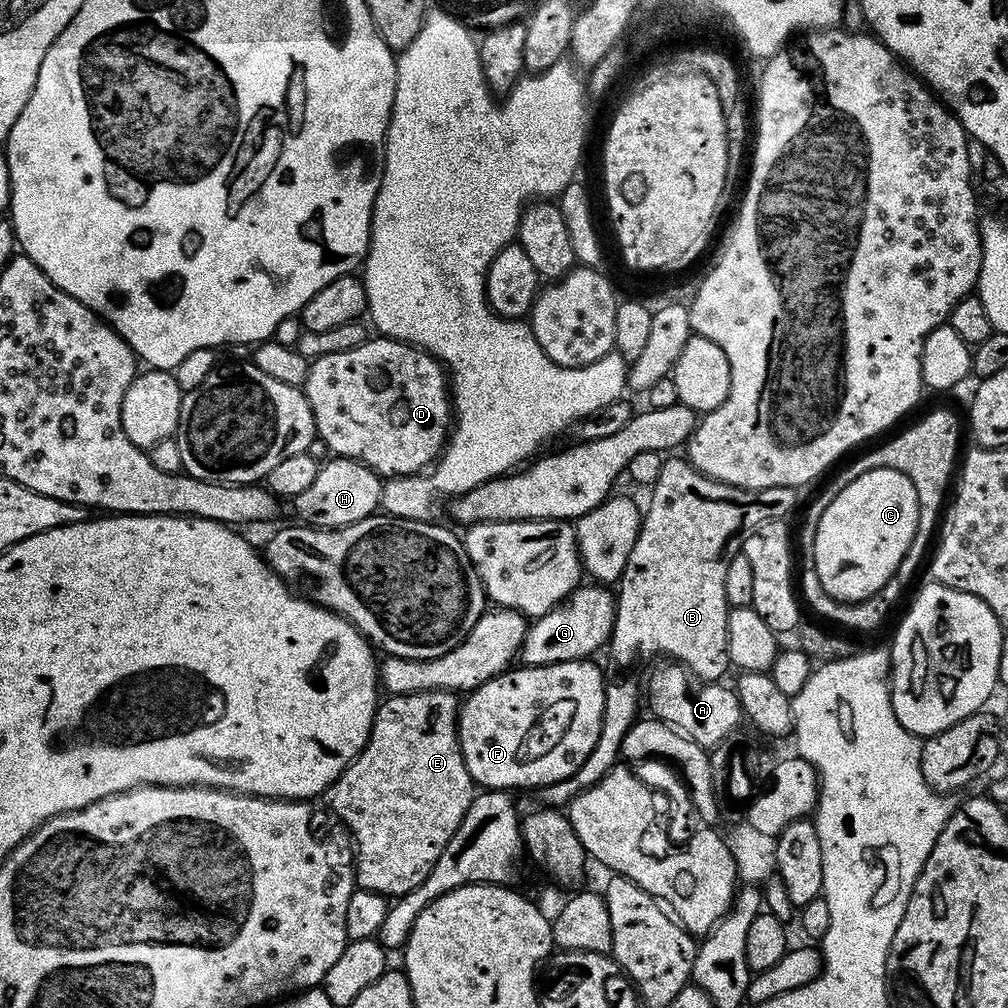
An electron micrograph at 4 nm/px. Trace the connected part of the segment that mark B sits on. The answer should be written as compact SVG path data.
M686 458L680 460L665 459L662 466L662 474L658 474L656 483L651 485L650 492L652 497L648 500L648 508L643 513L640 521L640 533L636 539L634 550L630 550L630 558L626 574L621 576L618 581L618 591L616 597L616 617L614 618L614 626L612 627L612 635L610 637L610 648L616 652L629 652L630 655L636 656L641 652L644 656L668 656L669 661L684 665L693 676L704 682L716 682L721 679L720 675L724 671L729 671L728 662L728 613L730 611L726 602L726 570L730 567L730 558L734 558L744 547L744 539L752 533L754 528L767 524L769 520L779 520L787 517L787 512L796 504L795 488L783 488L782 486L774 486L773 488L739 488L733 484L727 484L721 480L715 480L709 476L703 476L699 470L692 467L692 463Z

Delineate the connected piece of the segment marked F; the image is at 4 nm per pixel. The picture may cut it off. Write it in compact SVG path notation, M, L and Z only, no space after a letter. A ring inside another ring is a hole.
M591 659L567 660L546 666L516 666L479 684L460 706L460 749L473 785L484 790L539 790L573 776L598 742L604 721L606 679Z

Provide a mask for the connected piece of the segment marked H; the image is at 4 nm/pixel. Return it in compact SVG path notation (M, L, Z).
M333 455L332 460L320 464L314 482L294 497L296 516L301 525L309 528L345 528L362 518L373 515L380 508L384 480L361 460Z

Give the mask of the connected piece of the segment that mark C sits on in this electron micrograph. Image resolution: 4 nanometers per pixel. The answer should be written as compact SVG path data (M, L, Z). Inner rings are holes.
M880 468L872 469L868 473L862 474L854 479L849 485L839 489L836 497L829 502L826 510L815 521L816 537L812 540L812 560L811 567L816 569L818 574L818 582L822 586L822 590L826 590L826 594L830 594L830 598L841 600L843 604L861 604L866 598L870 598L874 594L878 594L878 590L882 590L882 586L886 586L886 582L890 577L896 574L899 564L903 560L903 556L910 550L913 538L915 538L916 530L919 526L919 502L918 494L915 492L914 483L910 482L910 478L899 473L896 469Z

